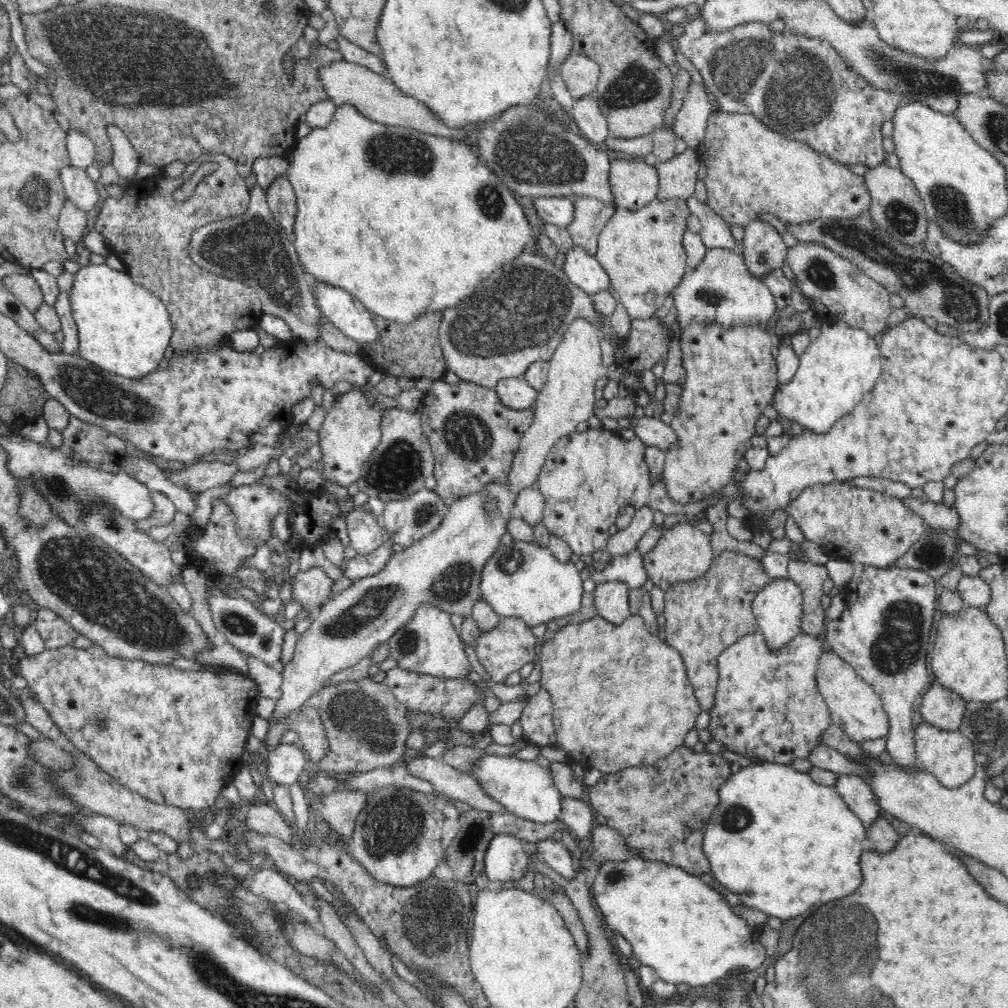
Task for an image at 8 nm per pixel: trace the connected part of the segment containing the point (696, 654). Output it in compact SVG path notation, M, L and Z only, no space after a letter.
M722 552L714 558L705 576L691 584L675 585L665 592L663 615L666 618L664 641L684 659L688 683L702 711L713 707L717 684L717 660L742 635L760 631L751 602L762 588L772 582L761 562L750 556Z

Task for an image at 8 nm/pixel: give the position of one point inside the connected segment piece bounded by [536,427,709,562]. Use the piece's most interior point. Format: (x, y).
(587, 476)

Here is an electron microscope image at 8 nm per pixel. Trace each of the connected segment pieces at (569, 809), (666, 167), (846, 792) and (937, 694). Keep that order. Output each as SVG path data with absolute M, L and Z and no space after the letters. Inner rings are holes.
M563 797L562 824L568 826L571 834L586 846L592 829L596 826L595 812L591 805L580 799Z
M690 147L670 160L657 161L658 185L655 198L664 202L672 198L687 199L693 196L699 167L696 151Z
M838 774L834 788L865 827L869 827L874 820L879 818L881 808L878 797L866 780L858 775Z
M934 682L922 696L923 722L944 731L956 731L962 722L967 701L959 694Z

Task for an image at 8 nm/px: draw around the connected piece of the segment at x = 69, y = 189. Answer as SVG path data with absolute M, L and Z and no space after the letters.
M66 166L60 170L60 182L65 198L72 201L84 213L91 212L97 207L97 200L100 200L100 190L97 183L92 182L84 169Z

